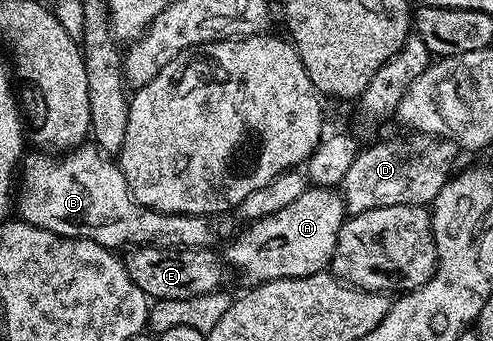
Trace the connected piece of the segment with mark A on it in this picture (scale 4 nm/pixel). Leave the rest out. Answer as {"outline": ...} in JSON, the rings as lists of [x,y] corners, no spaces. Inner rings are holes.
{"outline":[[[307,187],[296,203],[288,203],[288,207],[276,211],[276,215],[249,222],[235,241],[227,243],[225,264],[233,272],[235,269],[243,273],[250,283],[321,273],[334,257],[336,239],[347,216],[346,202],[337,188]]]}

